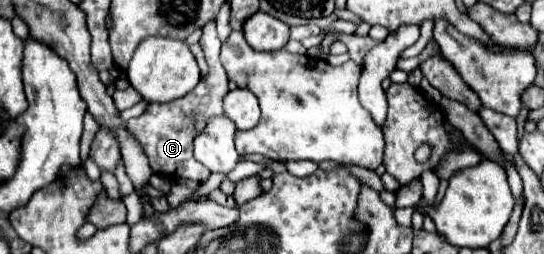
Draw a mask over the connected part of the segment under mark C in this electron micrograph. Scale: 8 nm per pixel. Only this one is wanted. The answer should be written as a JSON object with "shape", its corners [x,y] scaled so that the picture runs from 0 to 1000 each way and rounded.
{"shape":[[[388,83],[373,114],[373,146],[369,146],[366,169],[373,185],[373,209],[377,209],[377,232],[381,232],[381,256],[384,256],[384,280],[369,311],[369,327],[333,390],[322,390],[322,398],[311,398],[311,406],[300,406],[300,413],[274,406],[263,453],[233,476],[233,516],[259,571],[263,602],[274,626],[281,681],[296,689],[296,697],[333,697],[333,705],[373,717],[388,689],[381,661],[371,661],[368,642],[358,630],[355,547],[366,531],[366,516],[377,508],[377,492],[388,461],[410,453],[410,382],[421,358],[417,350],[417,295],[414,295],[406,240],[403,240],[406,161],[399,146],[395,83]]]}

